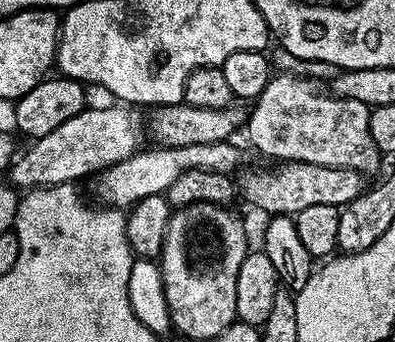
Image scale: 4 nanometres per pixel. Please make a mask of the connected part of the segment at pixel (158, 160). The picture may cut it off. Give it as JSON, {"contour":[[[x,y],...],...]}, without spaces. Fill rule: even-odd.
{"contour":[[[224,140],[199,146],[152,147],[139,150],[131,158],[96,173],[97,185],[94,186],[93,192],[101,199],[98,201],[102,205],[125,210],[143,198],[168,193],[171,182],[175,182],[175,178],[179,178],[179,174],[183,174],[187,170],[211,170],[212,172],[233,174],[233,171],[241,164],[240,150],[233,145],[233,142]]]}

